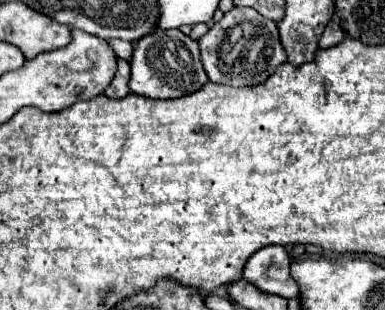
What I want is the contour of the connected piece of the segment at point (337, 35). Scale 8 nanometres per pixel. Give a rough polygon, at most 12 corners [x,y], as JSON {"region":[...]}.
{"region":[[331,19],[319,43],[323,49],[341,43],[339,19]]}

